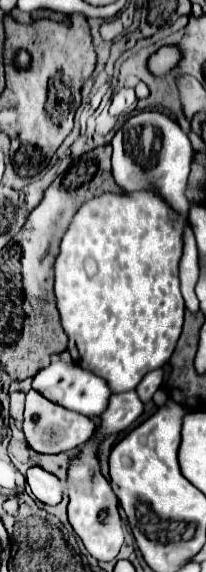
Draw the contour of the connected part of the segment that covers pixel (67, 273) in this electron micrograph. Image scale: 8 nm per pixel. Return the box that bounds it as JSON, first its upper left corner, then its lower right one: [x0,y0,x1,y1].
[54,191,186,393]

